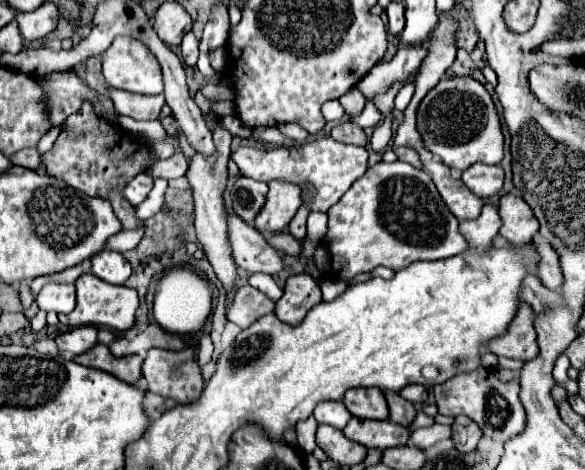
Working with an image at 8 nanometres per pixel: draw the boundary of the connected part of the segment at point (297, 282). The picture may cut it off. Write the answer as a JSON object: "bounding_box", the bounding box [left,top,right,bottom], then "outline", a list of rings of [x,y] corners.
{"bounding_box":[275,274,321,324],"outline":[[[309,274],[291,276],[285,284],[283,296],[277,300],[275,314],[281,322],[299,324],[307,312],[321,302],[321,288]]]}

